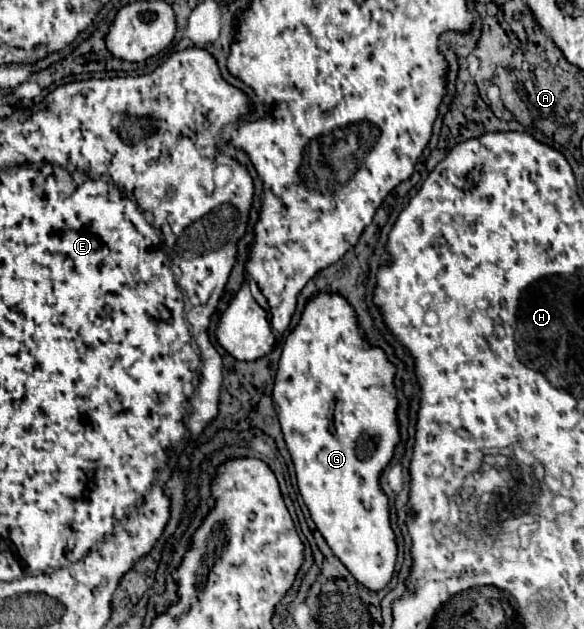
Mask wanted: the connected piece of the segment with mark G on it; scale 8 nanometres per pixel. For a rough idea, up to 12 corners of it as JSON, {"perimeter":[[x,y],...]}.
{"perimeter":[[341,293],[307,299],[273,385],[299,493],[369,591],[395,373]]}

